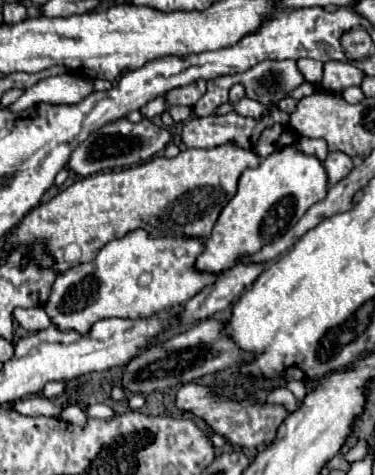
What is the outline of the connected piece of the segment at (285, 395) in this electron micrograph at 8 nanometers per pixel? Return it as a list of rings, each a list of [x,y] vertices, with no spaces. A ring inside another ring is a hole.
[[[276,388],[268,394],[266,404],[276,404],[276,406],[284,406],[286,412],[294,412],[298,408],[298,402],[294,398],[294,394],[288,388]]]

